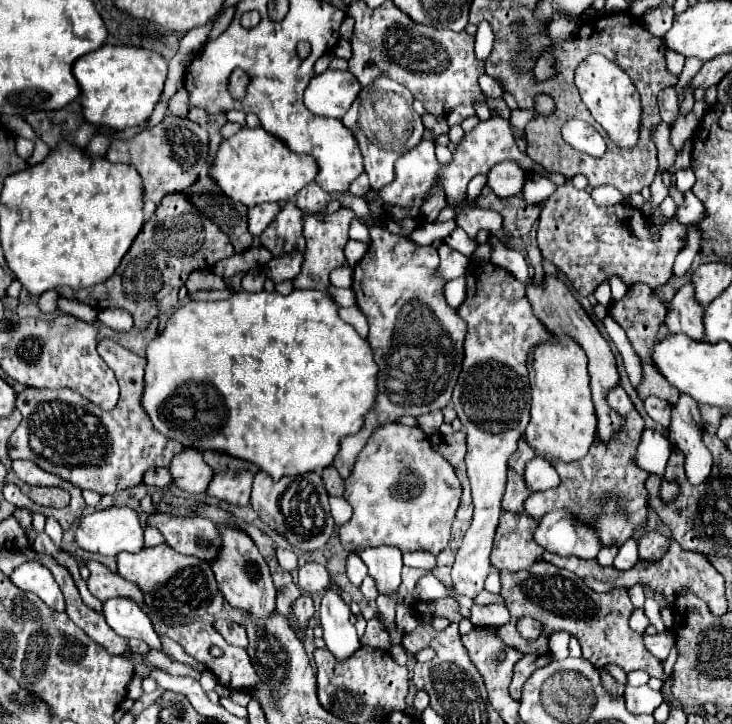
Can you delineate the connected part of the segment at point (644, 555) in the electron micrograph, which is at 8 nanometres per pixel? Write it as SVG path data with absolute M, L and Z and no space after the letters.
M650 531L638 541L638 547L640 547L642 561L660 561L660 557L664 557L664 553L670 547L670 539L666 539L656 531Z

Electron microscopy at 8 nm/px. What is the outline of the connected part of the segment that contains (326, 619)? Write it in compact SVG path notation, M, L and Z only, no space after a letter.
M326 589L326 595L322 597L320 625L324 629L326 647L336 659L350 657L356 649L360 649L360 639L350 623L350 607L332 589Z

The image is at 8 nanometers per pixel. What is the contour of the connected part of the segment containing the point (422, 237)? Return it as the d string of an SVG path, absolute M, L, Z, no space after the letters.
M454 219L443 223L422 223L410 235L409 238L419 246L432 245L437 239L444 239L458 225Z

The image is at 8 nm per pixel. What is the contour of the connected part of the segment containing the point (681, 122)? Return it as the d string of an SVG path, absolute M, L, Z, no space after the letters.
M694 113L686 115L686 117L678 117L678 121L674 123L672 127L672 133L670 133L670 141L672 141L672 147L676 149L676 153L682 151L684 147L684 141L692 135L692 131L698 127L696 119L694 119Z

